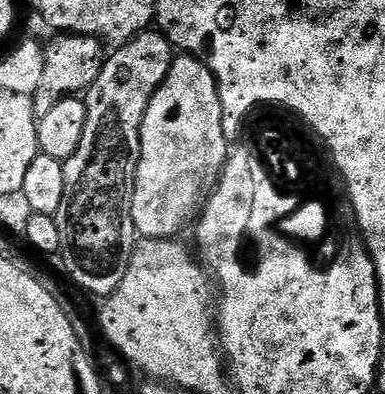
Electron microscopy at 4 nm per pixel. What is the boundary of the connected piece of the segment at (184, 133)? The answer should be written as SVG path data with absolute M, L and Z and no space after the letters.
M180 54L173 59L170 70L158 86L154 98L144 115L140 131L140 161L136 175L134 194L134 226L137 233L146 240L167 240L177 235L176 231L187 220L195 221L198 213L208 203L220 176L228 163L230 142L224 133L224 111L220 101L220 85L208 65L199 56Z

